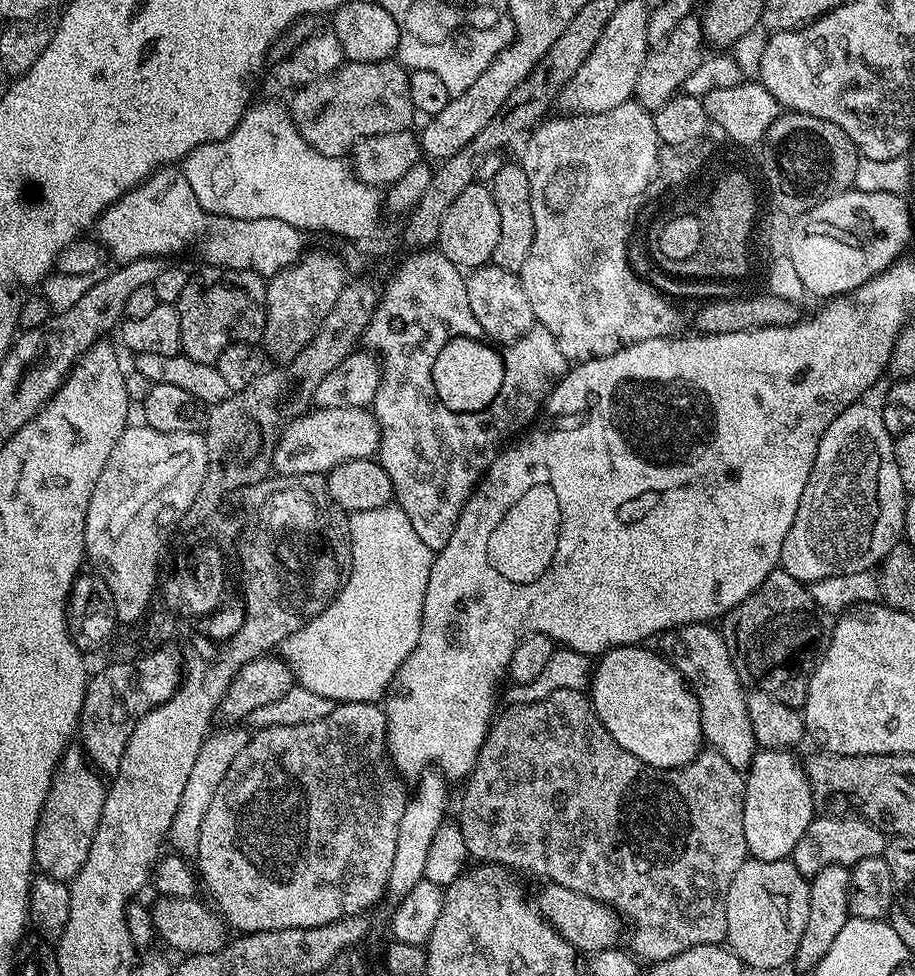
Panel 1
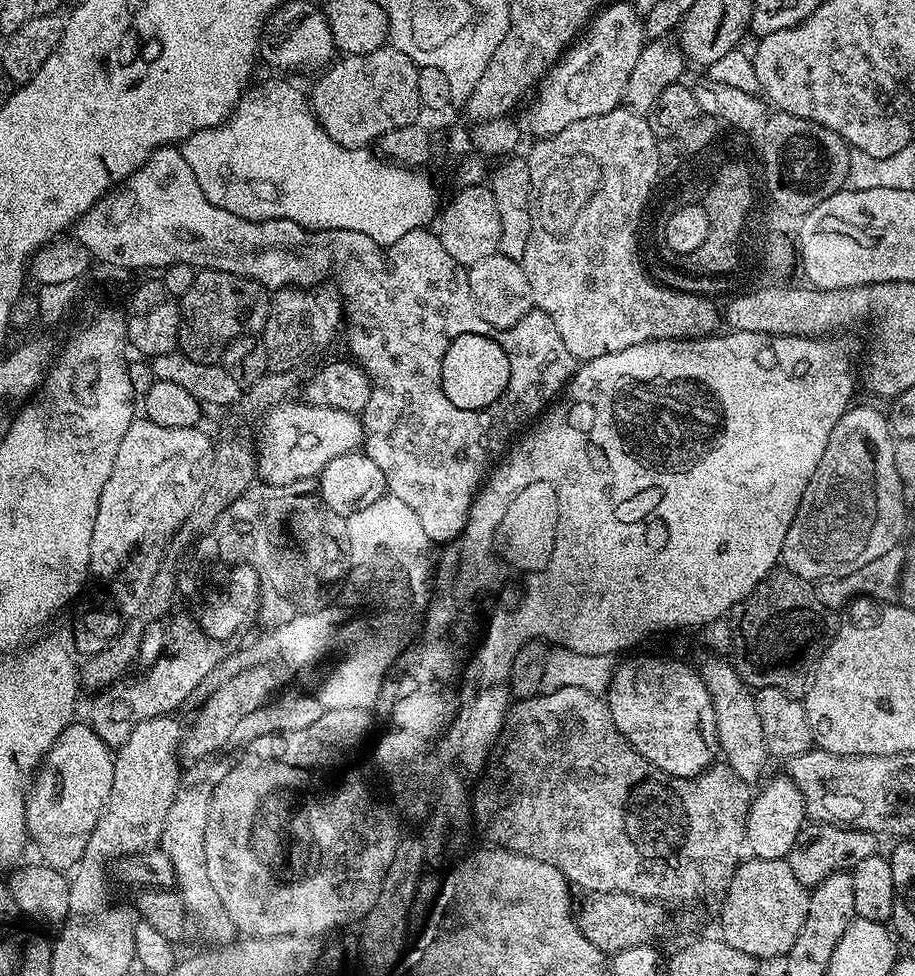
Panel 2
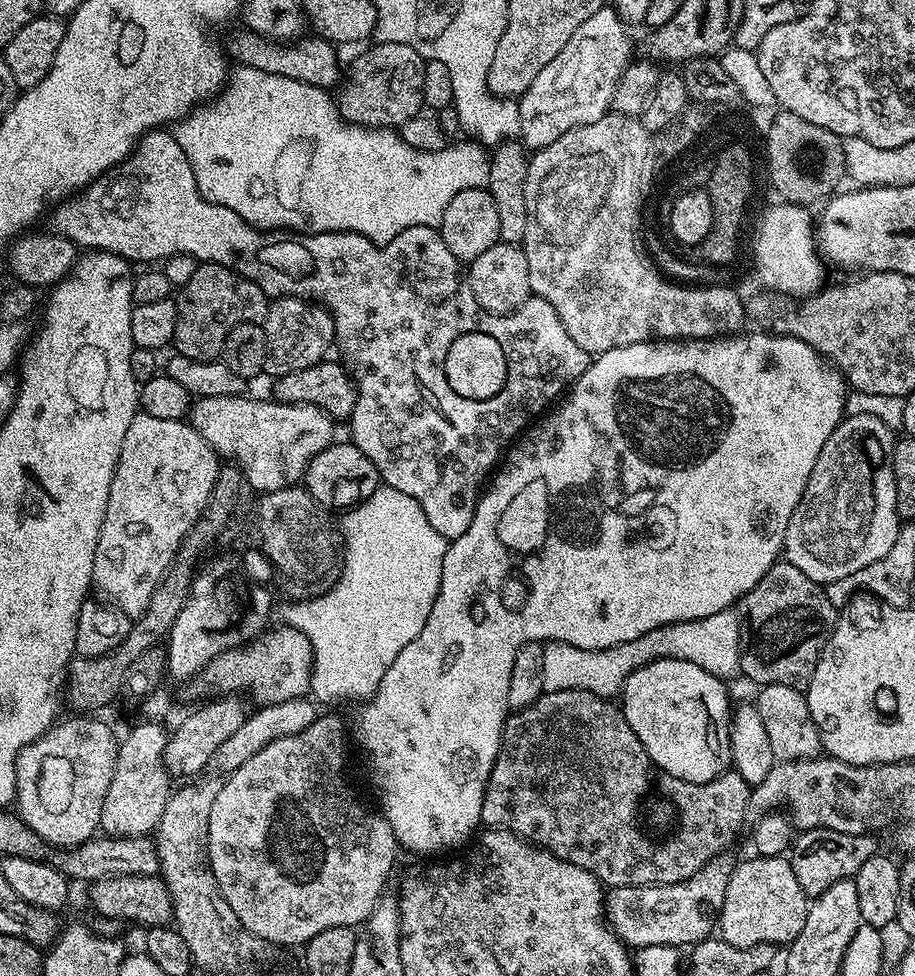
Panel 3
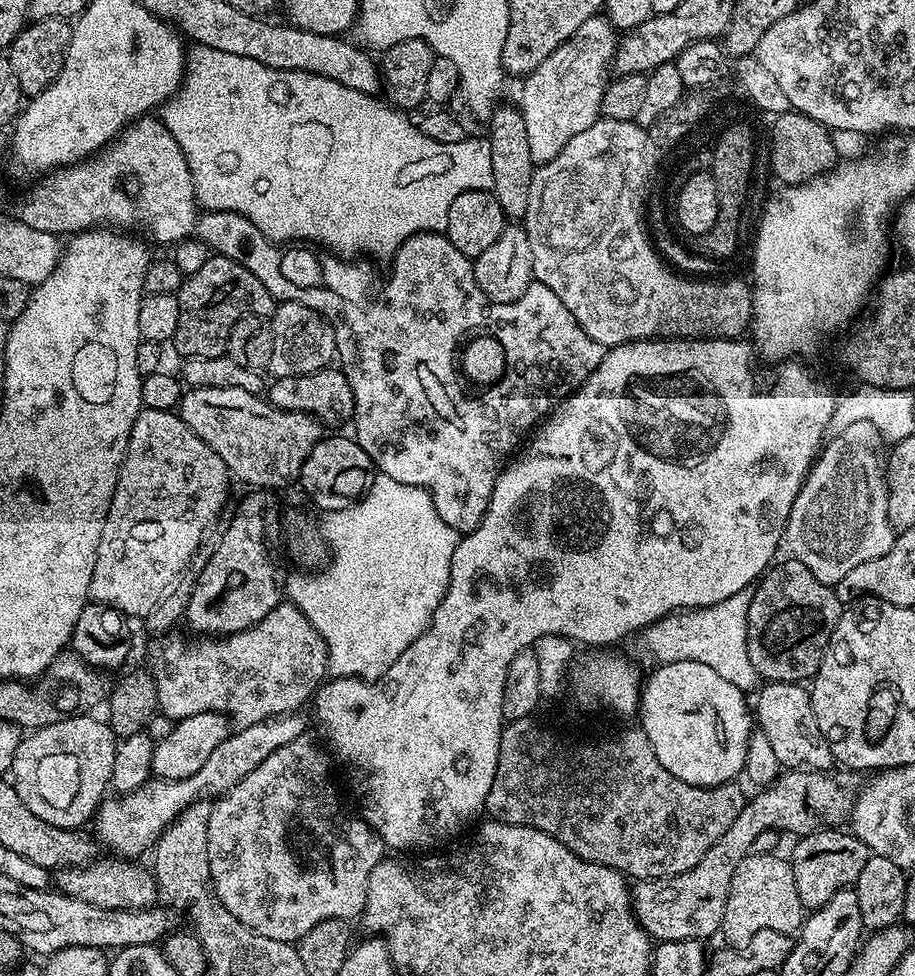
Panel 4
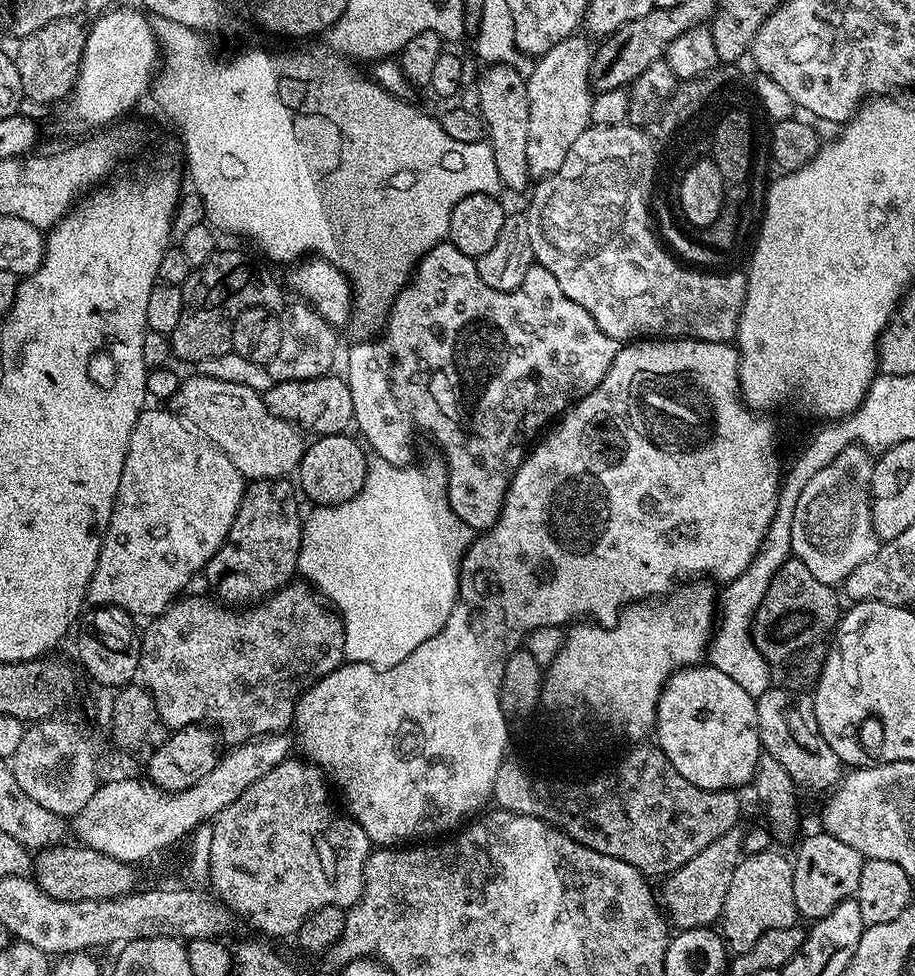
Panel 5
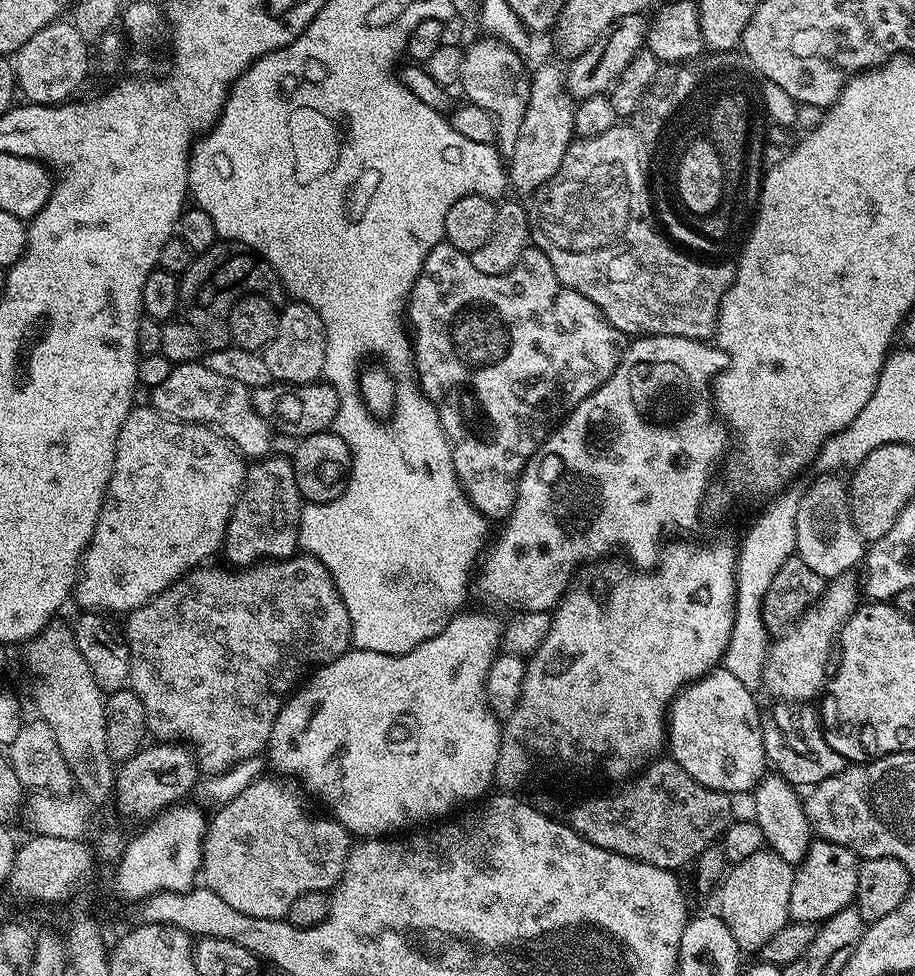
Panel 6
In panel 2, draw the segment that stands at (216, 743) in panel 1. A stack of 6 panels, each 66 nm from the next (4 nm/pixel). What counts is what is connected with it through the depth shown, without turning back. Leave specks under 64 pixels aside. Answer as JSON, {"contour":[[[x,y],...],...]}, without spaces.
{"contour":[[[220,759],[197,760],[181,775],[180,789],[170,806],[170,814],[166,814],[166,826],[159,842],[159,847],[170,854],[170,862],[174,862],[174,888],[182,898],[191,923],[212,946],[230,944],[238,936],[230,914],[226,914],[226,906],[222,906],[222,897],[214,891],[214,886],[210,883],[210,870],[206,870],[206,822],[210,819],[210,802],[214,798],[218,782],[226,778],[230,767],[229,761]]]}

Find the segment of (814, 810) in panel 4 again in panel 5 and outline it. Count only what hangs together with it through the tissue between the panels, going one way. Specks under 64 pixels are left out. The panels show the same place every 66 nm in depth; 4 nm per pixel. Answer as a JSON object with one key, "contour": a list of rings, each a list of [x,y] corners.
{"contour":[[[739,827],[731,828],[714,838],[706,850],[694,854],[679,870],[663,877],[664,885],[658,888],[658,903],[677,929],[711,928],[723,917],[726,890],[730,890],[730,878],[734,878],[736,865],[742,859],[743,846],[744,832]]]}

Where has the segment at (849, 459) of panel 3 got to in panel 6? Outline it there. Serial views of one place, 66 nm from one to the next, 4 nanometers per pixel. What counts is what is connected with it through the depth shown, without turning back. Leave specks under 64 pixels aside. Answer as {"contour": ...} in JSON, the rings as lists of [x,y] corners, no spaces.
{"contour":[[[839,475],[822,476],[813,479],[811,486],[806,490],[802,502],[798,502],[798,522],[796,523],[796,555],[814,570],[814,574],[831,578],[840,576],[843,572],[849,572],[863,561],[866,555],[866,541],[856,529],[856,524],[852,521],[850,511],[849,496],[850,488],[847,483],[840,481]]]}

